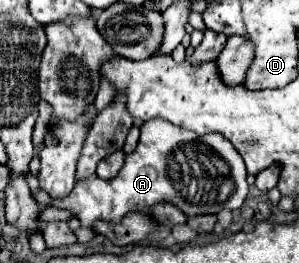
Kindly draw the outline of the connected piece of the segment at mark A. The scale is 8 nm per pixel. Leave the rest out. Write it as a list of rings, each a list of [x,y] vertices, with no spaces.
[[[153,118],[143,122],[141,126],[141,140],[135,148],[135,152],[125,156],[125,164],[121,172],[113,180],[101,180],[97,176],[91,176],[87,180],[81,180],[75,184],[73,192],[63,200],[51,200],[51,206],[55,208],[67,208],[73,210],[81,226],[91,226],[95,220],[121,220],[127,212],[141,212],[157,202],[169,202],[175,204],[179,210],[183,210],[187,216],[199,216],[199,214],[219,214],[221,210],[237,210],[247,198],[247,180],[245,180],[245,164],[233,144],[225,140],[221,134],[205,134],[199,138],[195,132],[173,126],[171,122],[163,118]]]

